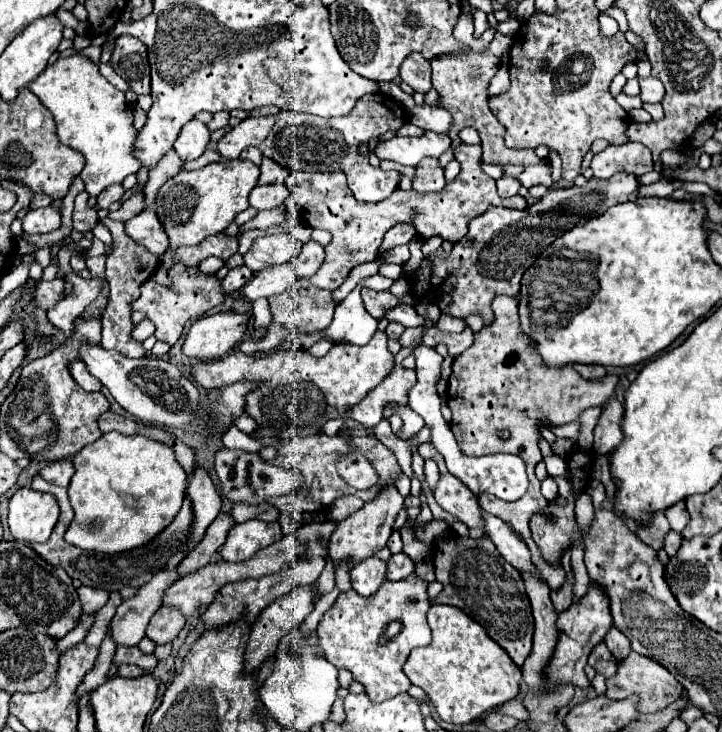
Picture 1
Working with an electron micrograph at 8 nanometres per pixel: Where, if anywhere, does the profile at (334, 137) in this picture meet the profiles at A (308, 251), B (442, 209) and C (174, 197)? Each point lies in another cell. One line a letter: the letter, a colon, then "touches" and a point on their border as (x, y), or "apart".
A: apart
B: touches (346, 182)
C: touches (231, 158)

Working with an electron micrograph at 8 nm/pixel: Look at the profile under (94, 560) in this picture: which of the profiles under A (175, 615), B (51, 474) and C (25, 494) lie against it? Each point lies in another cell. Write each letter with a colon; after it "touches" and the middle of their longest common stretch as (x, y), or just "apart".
A: apart
B: touches (51, 483)
C: touches (58, 517)

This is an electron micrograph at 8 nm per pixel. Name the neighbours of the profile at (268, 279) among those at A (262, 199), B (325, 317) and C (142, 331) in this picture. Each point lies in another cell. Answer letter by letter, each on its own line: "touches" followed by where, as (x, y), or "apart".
A: apart
B: touches (285, 290)
C: apart

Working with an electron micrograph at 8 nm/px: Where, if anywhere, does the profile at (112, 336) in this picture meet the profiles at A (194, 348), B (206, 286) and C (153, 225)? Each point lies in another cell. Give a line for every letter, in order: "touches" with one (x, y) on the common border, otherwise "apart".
A: apart
B: touches (140, 293)
C: touches (139, 243)

